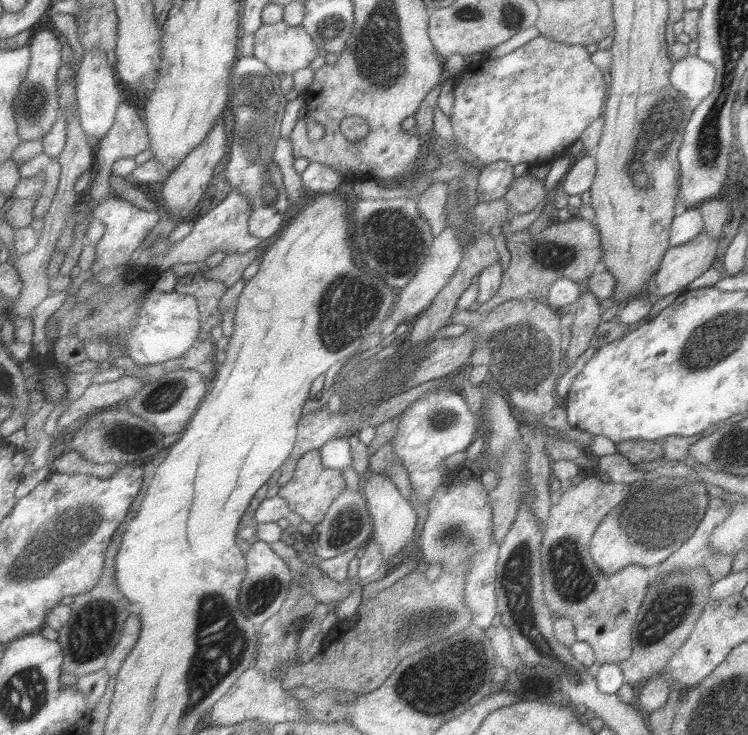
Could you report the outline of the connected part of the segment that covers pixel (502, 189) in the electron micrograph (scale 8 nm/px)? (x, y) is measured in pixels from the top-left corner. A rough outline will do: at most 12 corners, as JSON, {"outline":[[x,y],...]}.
{"outline":[[513,164],[483,166],[479,202],[501,200],[513,184]]}

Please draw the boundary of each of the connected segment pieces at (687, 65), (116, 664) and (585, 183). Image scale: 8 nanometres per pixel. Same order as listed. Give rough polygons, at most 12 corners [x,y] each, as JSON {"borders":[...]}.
{"borders":[[[699,56],[673,62],[669,84],[701,102],[715,82],[715,66]],[[135,612],[123,628],[121,644],[107,664],[117,680],[143,632],[143,616]],[[591,154],[575,158],[561,180],[563,194],[591,192],[597,162]]]}

